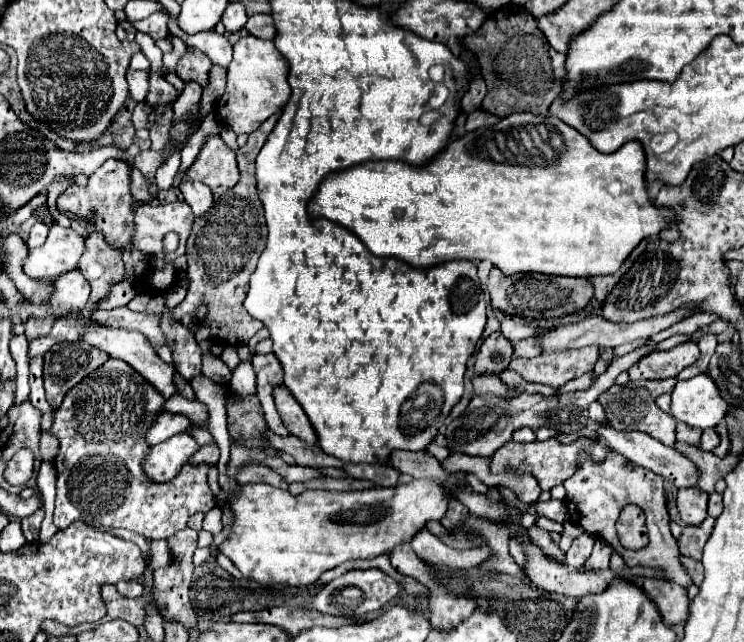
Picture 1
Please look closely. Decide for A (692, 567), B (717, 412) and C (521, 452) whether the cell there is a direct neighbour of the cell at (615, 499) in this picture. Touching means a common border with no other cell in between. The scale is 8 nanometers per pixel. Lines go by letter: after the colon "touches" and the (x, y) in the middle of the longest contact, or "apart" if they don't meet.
A: touches (685, 569)
B: apart
C: touches (589, 458)

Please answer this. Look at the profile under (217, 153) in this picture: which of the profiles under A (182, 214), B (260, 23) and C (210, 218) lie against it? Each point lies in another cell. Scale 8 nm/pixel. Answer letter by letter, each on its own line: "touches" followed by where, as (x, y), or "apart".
A: apart
B: apart
C: touches (237, 181)

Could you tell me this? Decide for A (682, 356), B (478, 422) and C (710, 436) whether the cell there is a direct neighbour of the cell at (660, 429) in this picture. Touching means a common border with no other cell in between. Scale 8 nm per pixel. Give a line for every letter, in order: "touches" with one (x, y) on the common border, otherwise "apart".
A: touches (653, 379)
B: touches (605, 391)
C: apart

